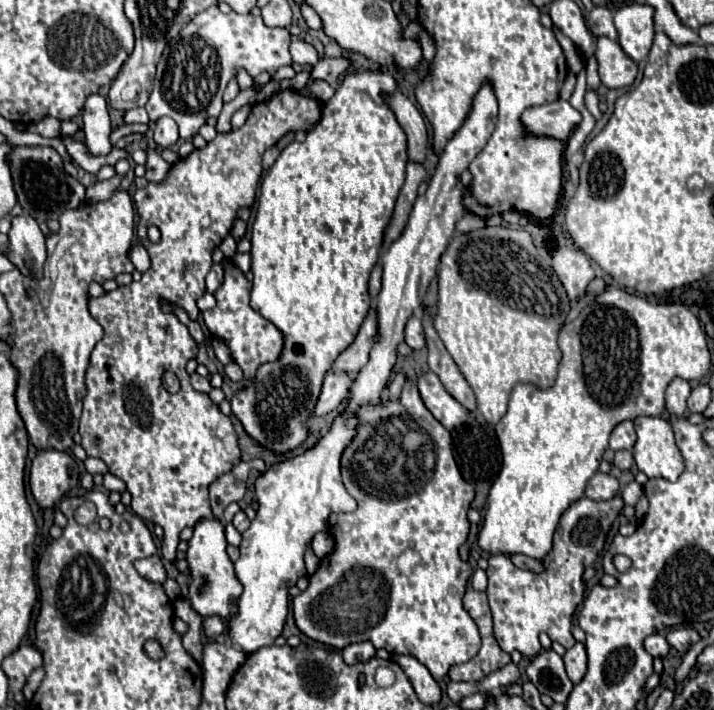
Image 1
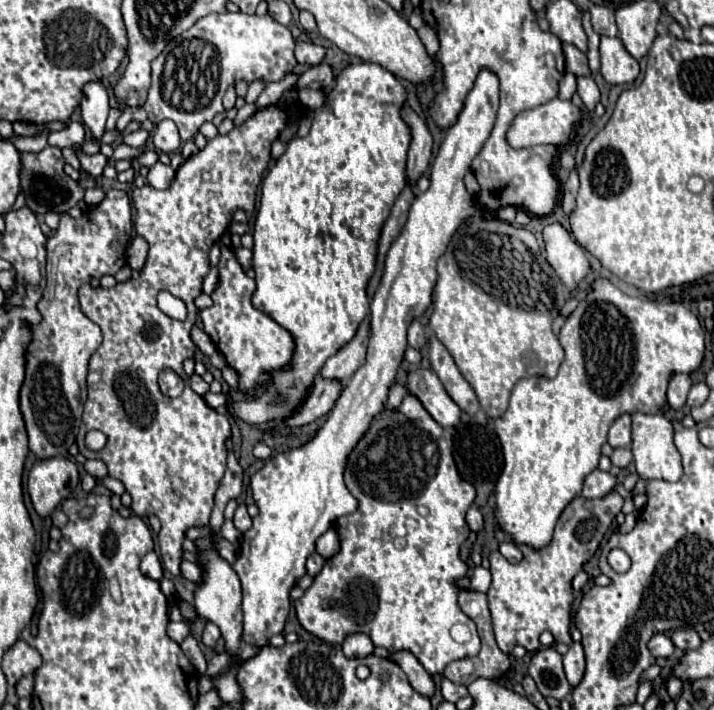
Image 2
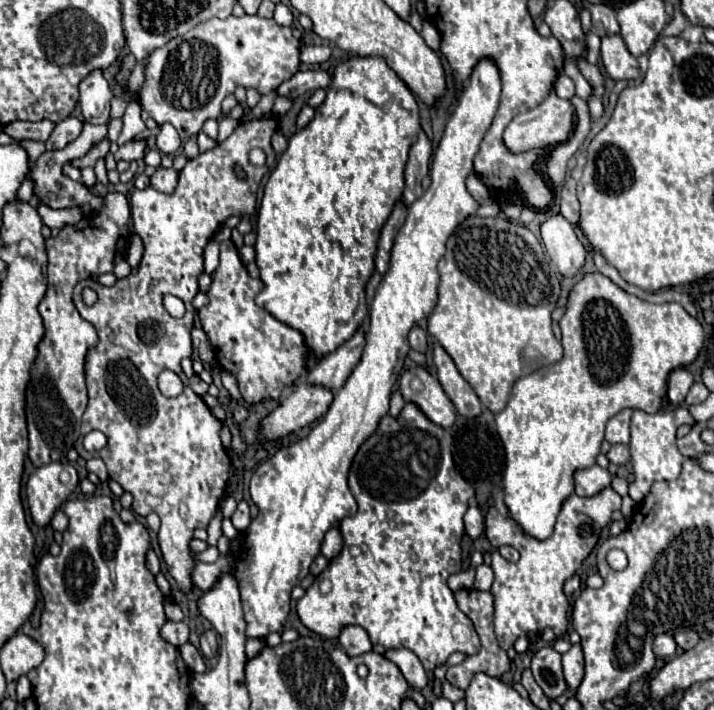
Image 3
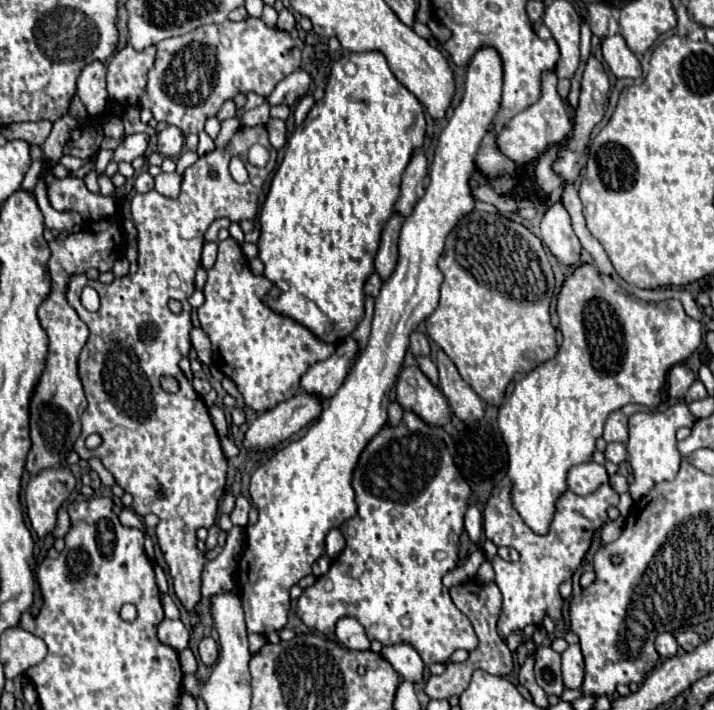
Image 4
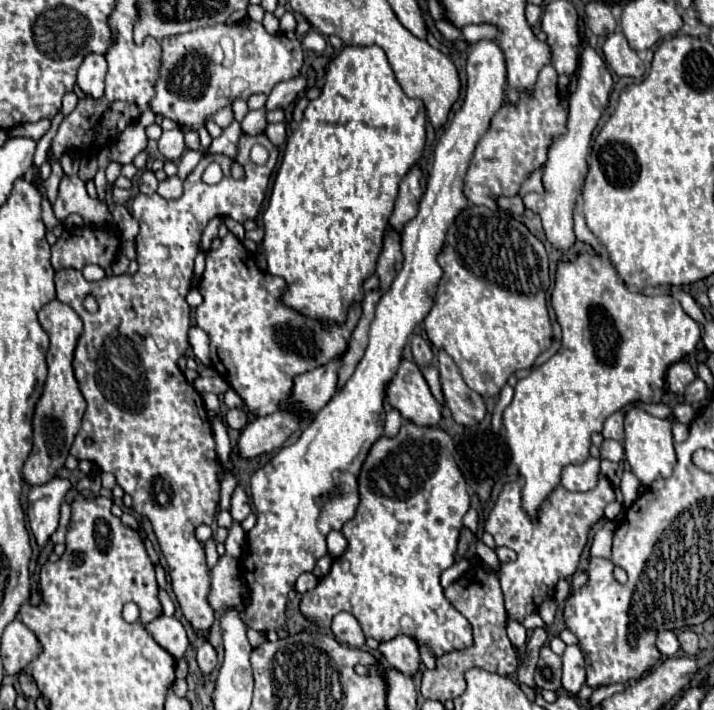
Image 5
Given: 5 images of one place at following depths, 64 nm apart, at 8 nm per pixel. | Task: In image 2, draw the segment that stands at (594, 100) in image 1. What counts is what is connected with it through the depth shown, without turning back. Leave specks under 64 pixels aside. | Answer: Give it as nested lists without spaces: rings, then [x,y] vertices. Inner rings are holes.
[[[576,76],[576,82],[578,82],[578,96],[582,98],[584,106],[588,110],[594,110],[596,102],[600,100],[600,92],[598,92],[596,82],[590,78],[582,78],[582,76]]]

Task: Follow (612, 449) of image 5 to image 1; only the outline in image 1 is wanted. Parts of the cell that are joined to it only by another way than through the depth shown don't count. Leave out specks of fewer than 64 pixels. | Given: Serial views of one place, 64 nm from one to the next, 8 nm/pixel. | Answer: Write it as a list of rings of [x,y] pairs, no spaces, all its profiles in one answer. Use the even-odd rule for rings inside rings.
[[[618,450],[614,456],[614,466],[618,466],[620,470],[628,470],[632,466],[632,462],[634,462],[634,458],[632,458],[630,450]]]

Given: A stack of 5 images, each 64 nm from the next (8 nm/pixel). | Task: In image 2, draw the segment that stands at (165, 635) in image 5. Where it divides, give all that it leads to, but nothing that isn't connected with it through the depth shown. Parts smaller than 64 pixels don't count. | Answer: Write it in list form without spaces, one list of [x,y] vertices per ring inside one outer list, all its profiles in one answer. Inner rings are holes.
[[[170,622],[168,628],[166,628],[168,636],[174,640],[174,642],[182,642],[186,636],[188,636],[188,624],[186,622]]]

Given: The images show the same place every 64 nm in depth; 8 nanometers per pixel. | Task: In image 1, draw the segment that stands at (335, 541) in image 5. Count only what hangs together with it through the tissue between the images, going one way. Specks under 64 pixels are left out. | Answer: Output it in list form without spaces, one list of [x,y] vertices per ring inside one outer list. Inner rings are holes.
[[[318,532],[312,540],[312,550],[318,558],[328,556],[334,550],[334,544],[330,544],[330,534],[328,532]]]

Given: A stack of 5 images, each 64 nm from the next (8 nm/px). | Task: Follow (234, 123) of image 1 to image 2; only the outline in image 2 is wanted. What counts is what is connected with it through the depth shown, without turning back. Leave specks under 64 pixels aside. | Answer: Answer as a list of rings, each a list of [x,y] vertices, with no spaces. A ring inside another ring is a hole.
[[[245,104],[243,107],[238,109],[237,115],[233,120],[235,126],[242,125],[248,118],[250,118],[253,114],[255,114],[257,108],[255,104]]]

